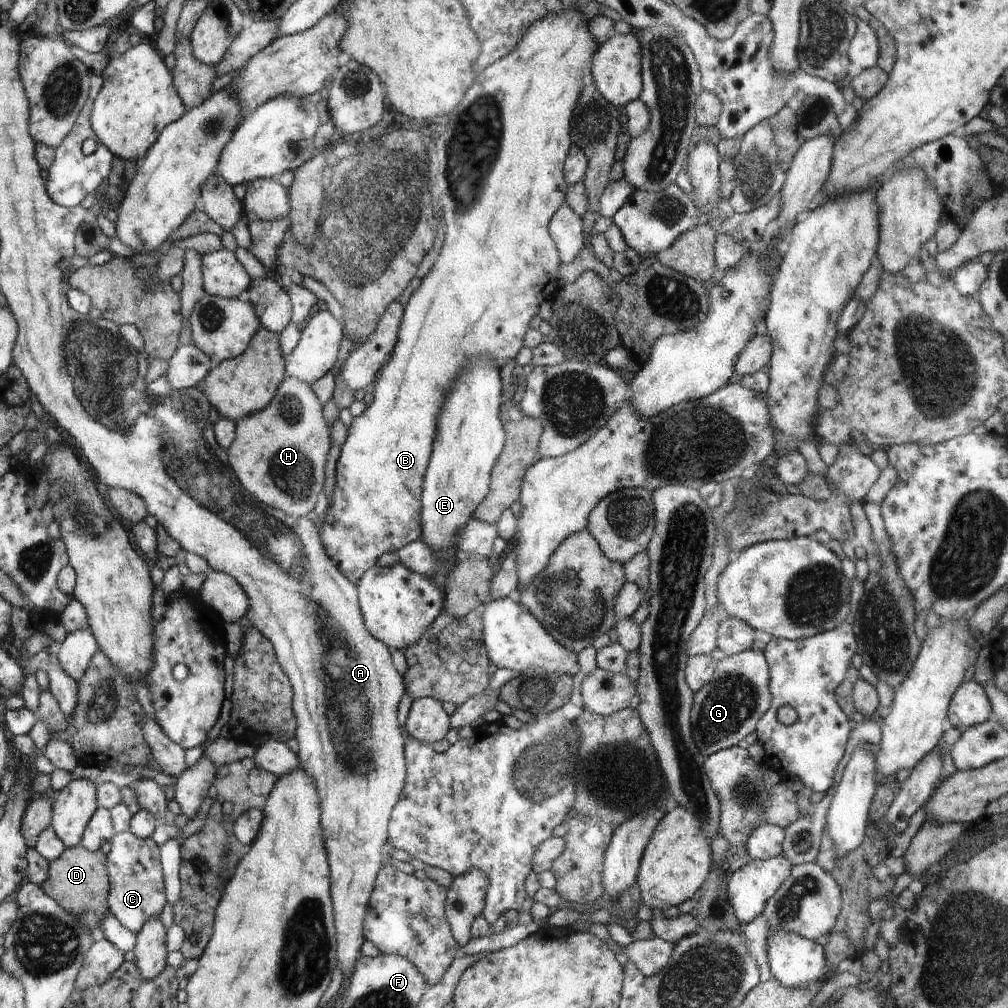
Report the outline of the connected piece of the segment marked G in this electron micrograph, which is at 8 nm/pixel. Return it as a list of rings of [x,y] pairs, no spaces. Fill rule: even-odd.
[[[746,649],[744,652],[730,655],[721,661],[717,661],[713,672],[713,679],[697,690],[693,696],[691,708],[691,730],[696,748],[708,758],[711,754],[724,750],[734,745],[742,745],[743,739],[756,730],[756,723],[770,708],[772,700],[770,689],[770,671],[763,651],[753,652]]]

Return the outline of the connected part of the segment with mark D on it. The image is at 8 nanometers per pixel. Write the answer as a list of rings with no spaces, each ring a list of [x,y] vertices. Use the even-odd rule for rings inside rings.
[[[81,846],[66,848],[55,861],[50,862],[50,878],[41,886],[64,910],[77,916],[96,937],[100,936],[99,926],[109,910],[108,892],[111,890],[106,854]]]

